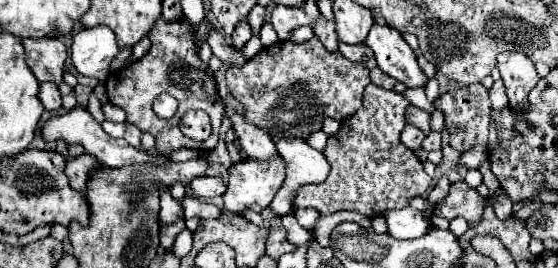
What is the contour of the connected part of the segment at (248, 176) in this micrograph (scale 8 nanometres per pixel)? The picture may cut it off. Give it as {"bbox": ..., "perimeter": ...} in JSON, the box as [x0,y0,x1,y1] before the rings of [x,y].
{"bbox":[224,156,286,214],"perimeter":[[[278,156],[270,162],[258,162],[258,160],[240,160],[238,164],[234,164],[230,170],[228,170],[228,190],[224,192],[224,210],[226,212],[232,212],[232,214],[244,214],[246,210],[252,210],[252,212],[262,212],[274,198],[274,194],[278,192],[278,188],[282,186],[284,182],[284,172],[286,164],[284,160]]]}

